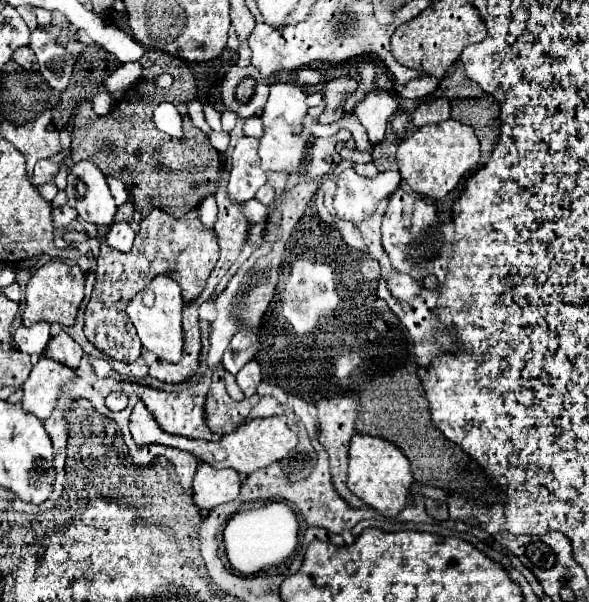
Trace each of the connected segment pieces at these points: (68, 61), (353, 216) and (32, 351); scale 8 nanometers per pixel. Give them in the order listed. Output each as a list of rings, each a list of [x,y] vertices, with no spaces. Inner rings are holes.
[[[42,27],[30,33],[28,47],[34,51],[40,65],[40,73],[48,81],[48,85],[54,87],[56,91],[64,91],[66,85],[70,83],[70,75],[74,67],[74,61],[66,53],[66,49],[60,47],[58,41],[52,39]]]
[[[346,169],[338,177],[338,193],[334,197],[334,209],[338,219],[360,225],[376,211],[378,203],[392,195],[400,187],[398,171],[378,173],[374,179],[360,177],[354,169]]]
[[[36,323],[34,327],[20,325],[14,333],[14,341],[18,351],[28,355],[42,355],[48,341],[50,341],[50,325],[48,323]]]

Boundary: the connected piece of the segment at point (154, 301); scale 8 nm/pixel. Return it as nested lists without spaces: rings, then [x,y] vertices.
[[[156,277],[146,289],[142,289],[128,305],[128,317],[134,323],[138,337],[146,349],[168,363],[178,363],[184,353],[184,331],[182,331],[182,309],[184,301],[180,287],[170,277]]]

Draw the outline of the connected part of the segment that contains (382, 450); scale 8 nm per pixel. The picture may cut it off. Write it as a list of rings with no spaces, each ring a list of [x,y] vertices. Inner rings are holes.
[[[356,433],[350,445],[350,463],[348,463],[348,489],[360,497],[366,505],[376,509],[384,517],[396,517],[402,513],[406,499],[410,495],[410,487],[414,483],[410,463],[400,447],[392,441],[372,435]]]

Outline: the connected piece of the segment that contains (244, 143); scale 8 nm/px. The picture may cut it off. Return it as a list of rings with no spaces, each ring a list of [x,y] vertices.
[[[242,137],[232,155],[232,171],[228,179],[228,195],[234,201],[248,201],[254,193],[268,183],[266,171],[258,157],[260,141],[256,137]]]

